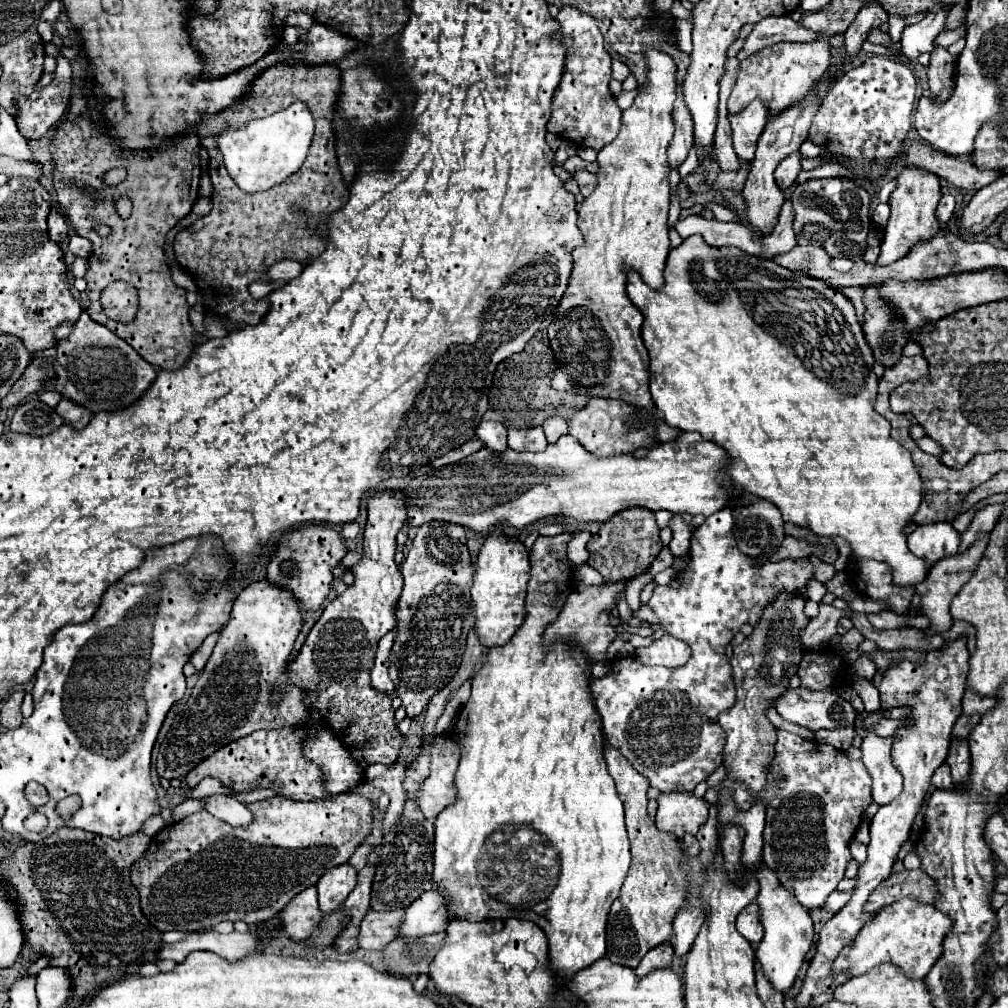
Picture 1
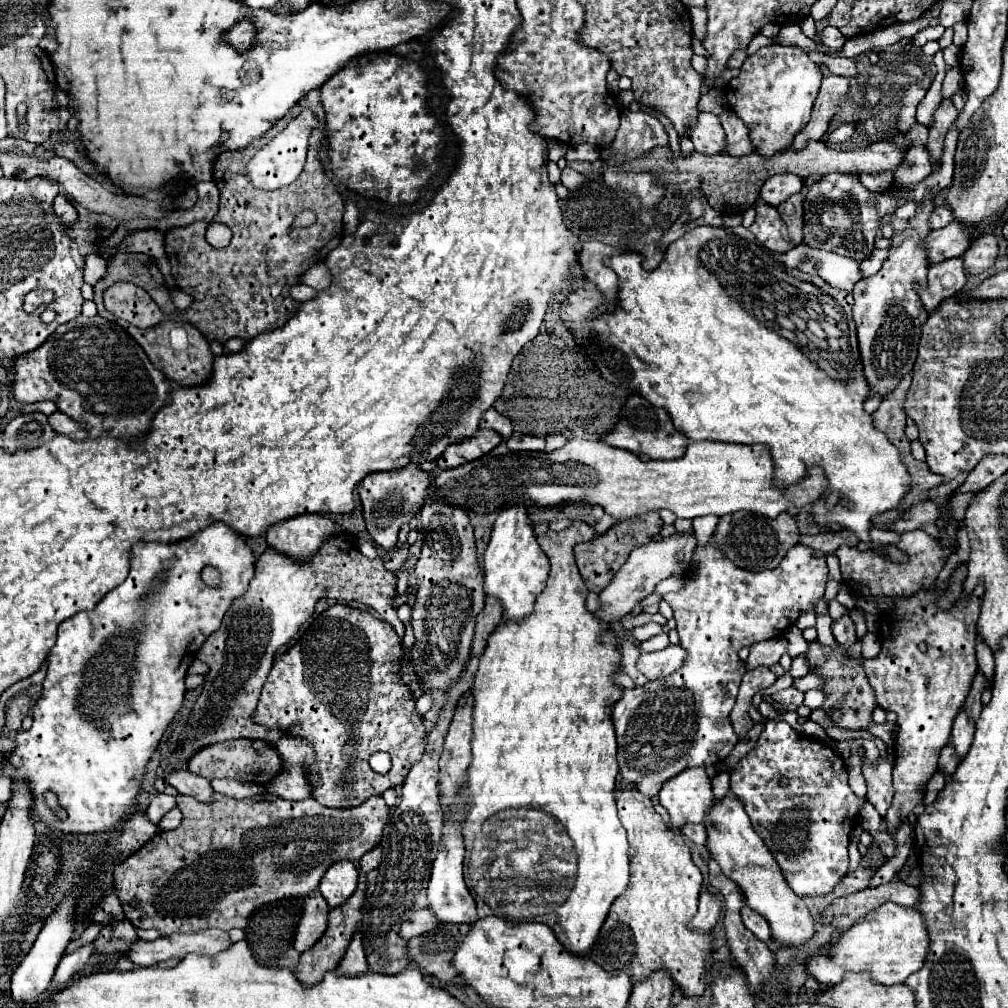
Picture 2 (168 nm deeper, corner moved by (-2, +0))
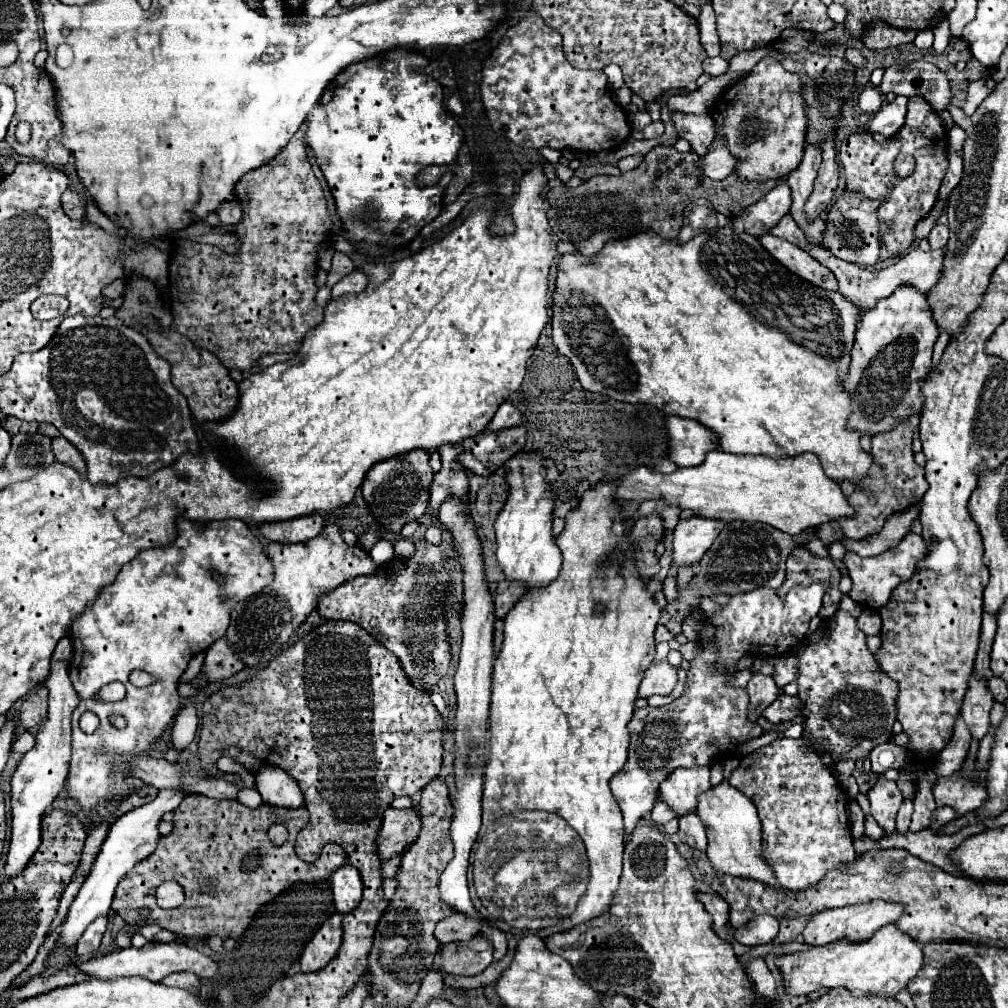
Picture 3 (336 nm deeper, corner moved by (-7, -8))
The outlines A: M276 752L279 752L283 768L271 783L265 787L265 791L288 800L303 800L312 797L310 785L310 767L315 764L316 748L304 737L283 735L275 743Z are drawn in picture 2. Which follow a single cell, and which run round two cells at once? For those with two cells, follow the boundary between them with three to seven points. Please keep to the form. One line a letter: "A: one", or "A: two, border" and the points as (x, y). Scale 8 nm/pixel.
A: one

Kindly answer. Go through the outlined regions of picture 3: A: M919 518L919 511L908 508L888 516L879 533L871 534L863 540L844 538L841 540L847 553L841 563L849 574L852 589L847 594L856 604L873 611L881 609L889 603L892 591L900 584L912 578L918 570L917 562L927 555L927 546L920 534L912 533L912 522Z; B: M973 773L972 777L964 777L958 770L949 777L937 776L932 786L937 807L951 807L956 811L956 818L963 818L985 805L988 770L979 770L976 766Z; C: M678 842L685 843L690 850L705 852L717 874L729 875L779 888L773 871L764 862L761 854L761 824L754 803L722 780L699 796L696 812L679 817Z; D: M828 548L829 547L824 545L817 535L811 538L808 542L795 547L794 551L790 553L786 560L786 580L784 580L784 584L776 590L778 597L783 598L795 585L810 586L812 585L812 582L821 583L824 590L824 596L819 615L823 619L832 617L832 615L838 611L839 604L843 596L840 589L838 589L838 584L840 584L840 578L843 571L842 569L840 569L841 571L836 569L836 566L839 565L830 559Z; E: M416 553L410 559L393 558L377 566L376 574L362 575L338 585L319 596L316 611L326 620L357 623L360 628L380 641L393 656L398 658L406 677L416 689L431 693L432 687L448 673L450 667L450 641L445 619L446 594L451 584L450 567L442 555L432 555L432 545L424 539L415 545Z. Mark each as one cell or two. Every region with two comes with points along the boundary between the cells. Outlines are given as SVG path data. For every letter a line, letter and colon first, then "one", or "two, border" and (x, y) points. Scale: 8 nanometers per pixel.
A: two, border (909, 530), (892, 548), (878, 554), (861, 556), (852, 550), (847, 551)
B: one
C: two, border (696, 812), (706, 835), (705, 852)
D: two, border (803, 543), (818, 556), (829, 558)
E: one

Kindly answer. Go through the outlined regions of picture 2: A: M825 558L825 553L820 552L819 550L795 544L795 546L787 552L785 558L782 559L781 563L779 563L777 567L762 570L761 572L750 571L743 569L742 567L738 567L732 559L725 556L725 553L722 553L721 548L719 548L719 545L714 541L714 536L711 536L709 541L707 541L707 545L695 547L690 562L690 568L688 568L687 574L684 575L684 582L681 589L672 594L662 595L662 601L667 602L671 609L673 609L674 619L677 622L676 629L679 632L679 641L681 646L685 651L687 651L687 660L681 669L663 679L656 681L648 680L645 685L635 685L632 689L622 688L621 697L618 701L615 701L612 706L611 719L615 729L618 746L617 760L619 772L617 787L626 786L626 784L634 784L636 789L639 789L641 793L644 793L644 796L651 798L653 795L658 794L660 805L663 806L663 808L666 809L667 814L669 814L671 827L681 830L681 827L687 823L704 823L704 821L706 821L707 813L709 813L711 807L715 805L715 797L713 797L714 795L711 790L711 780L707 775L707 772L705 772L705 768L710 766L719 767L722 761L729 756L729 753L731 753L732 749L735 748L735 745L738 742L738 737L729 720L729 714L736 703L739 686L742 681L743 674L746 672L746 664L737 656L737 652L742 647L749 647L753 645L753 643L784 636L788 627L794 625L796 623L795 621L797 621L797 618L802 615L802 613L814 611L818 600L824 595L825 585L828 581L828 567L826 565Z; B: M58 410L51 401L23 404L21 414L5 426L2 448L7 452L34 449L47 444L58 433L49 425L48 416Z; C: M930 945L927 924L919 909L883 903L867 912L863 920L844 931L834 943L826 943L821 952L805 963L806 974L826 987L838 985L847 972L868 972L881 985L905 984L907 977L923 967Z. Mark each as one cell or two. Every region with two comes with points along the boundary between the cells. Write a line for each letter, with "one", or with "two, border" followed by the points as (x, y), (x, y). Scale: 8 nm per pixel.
A: two, border (704, 768), (686, 768), (675, 774), (661, 786), (658, 794)
B: two, border (21, 413), (39, 411), (48, 415)
C: one

